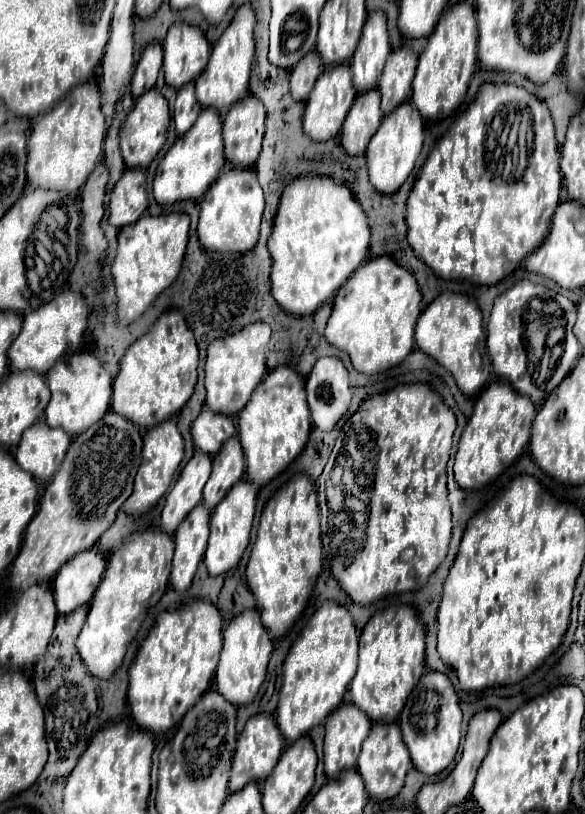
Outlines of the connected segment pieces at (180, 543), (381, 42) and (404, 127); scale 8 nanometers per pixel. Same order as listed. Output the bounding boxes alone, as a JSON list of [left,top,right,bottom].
[[170,503,210,591],[350,9,390,93],[366,103,424,193]]

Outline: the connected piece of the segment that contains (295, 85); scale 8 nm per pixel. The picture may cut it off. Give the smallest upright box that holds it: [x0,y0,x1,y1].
[290,51,324,101]

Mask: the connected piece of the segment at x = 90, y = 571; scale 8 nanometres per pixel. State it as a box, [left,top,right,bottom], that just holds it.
[54,545,106,615]

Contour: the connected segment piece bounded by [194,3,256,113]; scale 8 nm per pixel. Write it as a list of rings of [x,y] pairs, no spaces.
[[[244,3],[232,23],[226,27],[222,37],[212,47],[210,59],[206,69],[196,77],[196,99],[202,107],[214,107],[220,113],[226,113],[232,103],[248,95],[248,81],[250,81],[250,67],[254,59],[254,27],[256,27],[256,13],[250,3]]]

